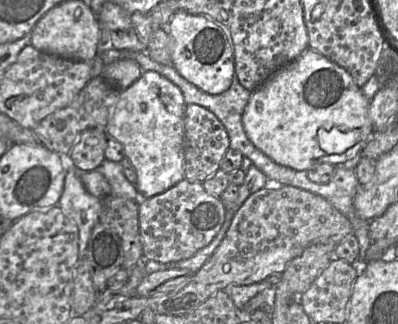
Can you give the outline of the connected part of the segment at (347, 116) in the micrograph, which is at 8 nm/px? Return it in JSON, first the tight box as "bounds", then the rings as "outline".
{"bounds":[242,48,374,171],"outline":[[[308,48],[296,60],[275,71],[265,80],[265,82],[263,82],[251,93],[250,100],[242,116],[242,123],[248,139],[255,147],[257,147],[275,163],[298,171],[308,171],[321,163],[339,165],[360,155],[360,152],[374,133],[369,116],[369,104],[370,100],[364,96],[361,88],[344,68],[332,62],[317,51]]]}

